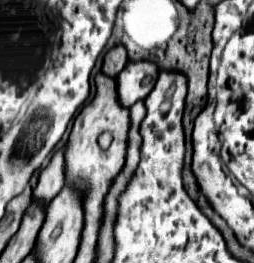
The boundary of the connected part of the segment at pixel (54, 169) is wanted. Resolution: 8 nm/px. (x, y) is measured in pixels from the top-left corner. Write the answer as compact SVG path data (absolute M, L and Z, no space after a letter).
M66 146L58 148L52 154L48 166L42 168L42 172L38 176L38 184L34 188L34 198L42 200L44 204L50 204L50 198L54 198L64 186L64 178L66 178L66 174L64 174L64 168L66 168L64 152L66 152Z

